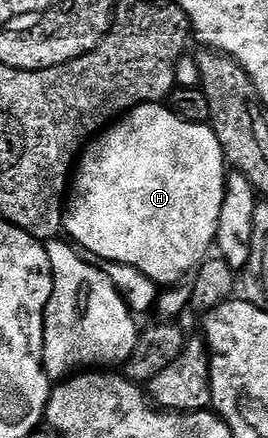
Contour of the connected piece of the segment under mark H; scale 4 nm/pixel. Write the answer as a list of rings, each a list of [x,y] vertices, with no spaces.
[[[145,102],[141,106],[135,106],[128,114],[116,119],[98,137],[90,141],[84,147],[79,161],[75,166],[75,173],[71,178],[71,185],[67,190],[67,201],[63,206],[63,230],[78,247],[94,253],[102,263],[117,263],[130,265],[138,269],[144,276],[150,278],[158,287],[168,288],[180,283],[181,278],[192,275],[197,267],[205,261],[207,255],[214,249],[217,241],[217,225],[219,224],[219,212],[223,208],[225,199],[225,179],[227,177],[227,163],[225,153],[215,136],[212,126],[200,122],[188,122],[177,115],[177,111],[169,109],[168,105],[161,102]]]

